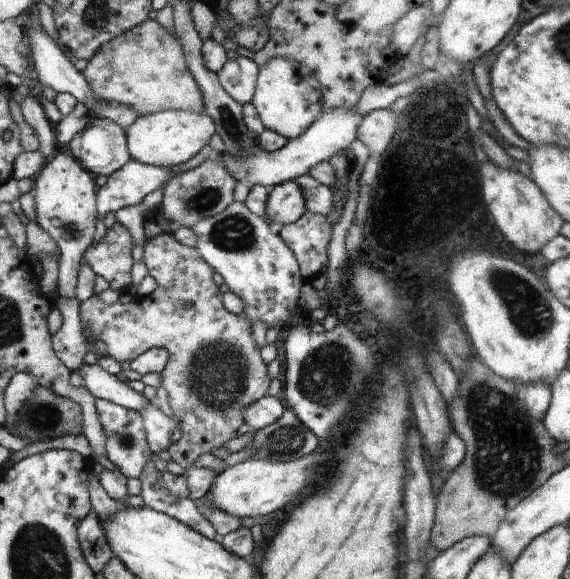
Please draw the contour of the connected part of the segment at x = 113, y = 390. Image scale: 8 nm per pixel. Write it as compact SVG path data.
M98 362L84 363L79 371L83 376L83 385L92 393L95 399L100 397L124 408L139 412L148 407L149 400L138 391L134 391L128 383L121 382L115 375L102 369Z

